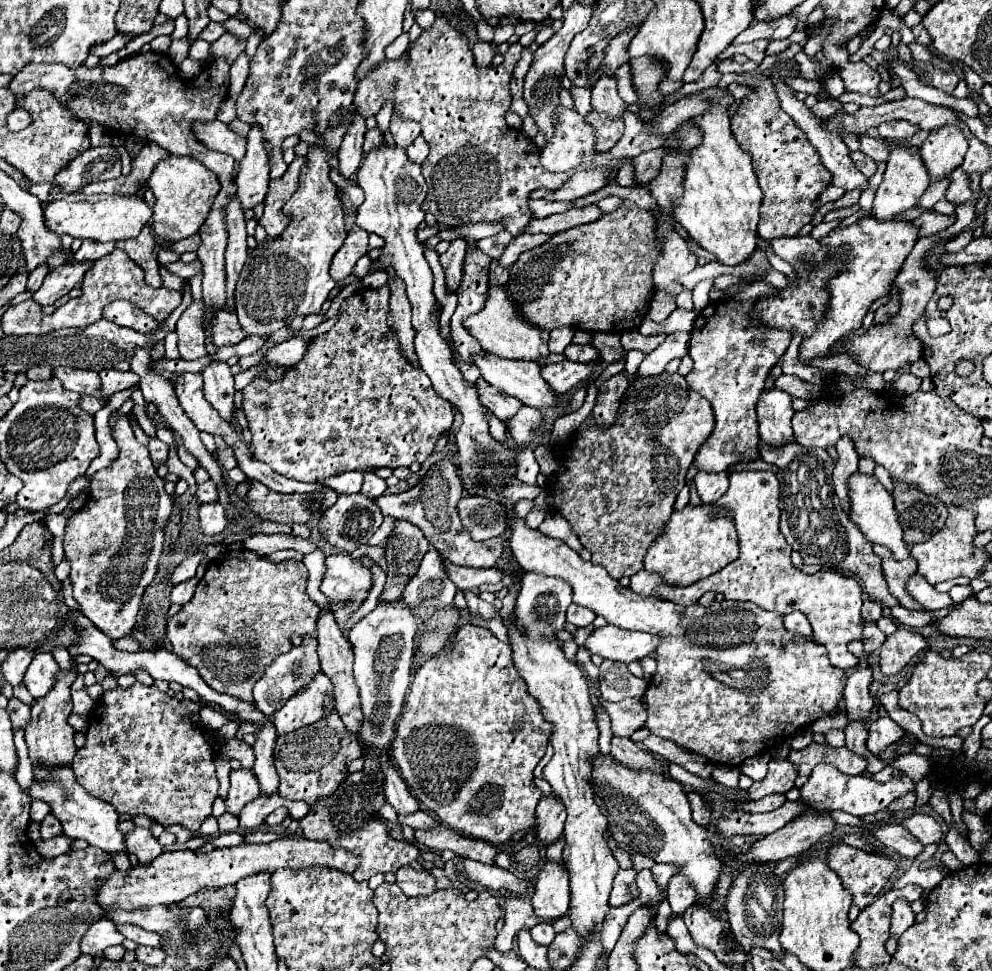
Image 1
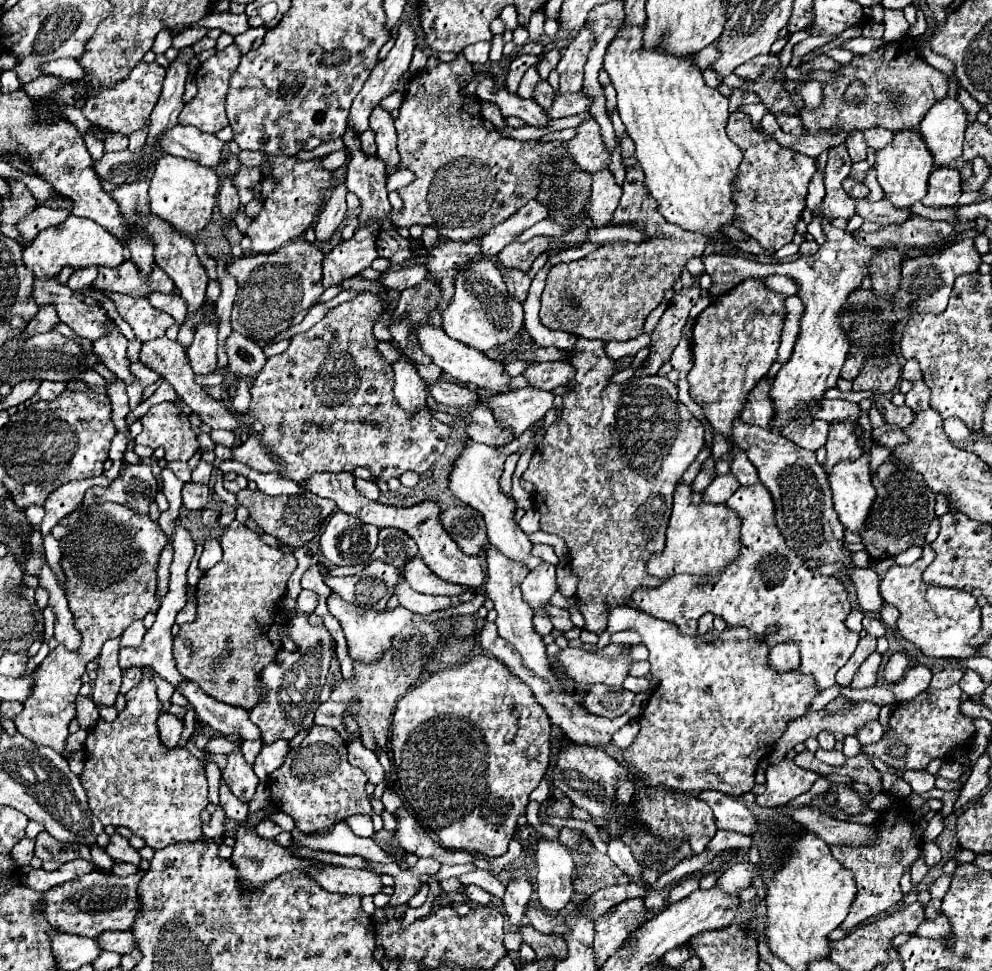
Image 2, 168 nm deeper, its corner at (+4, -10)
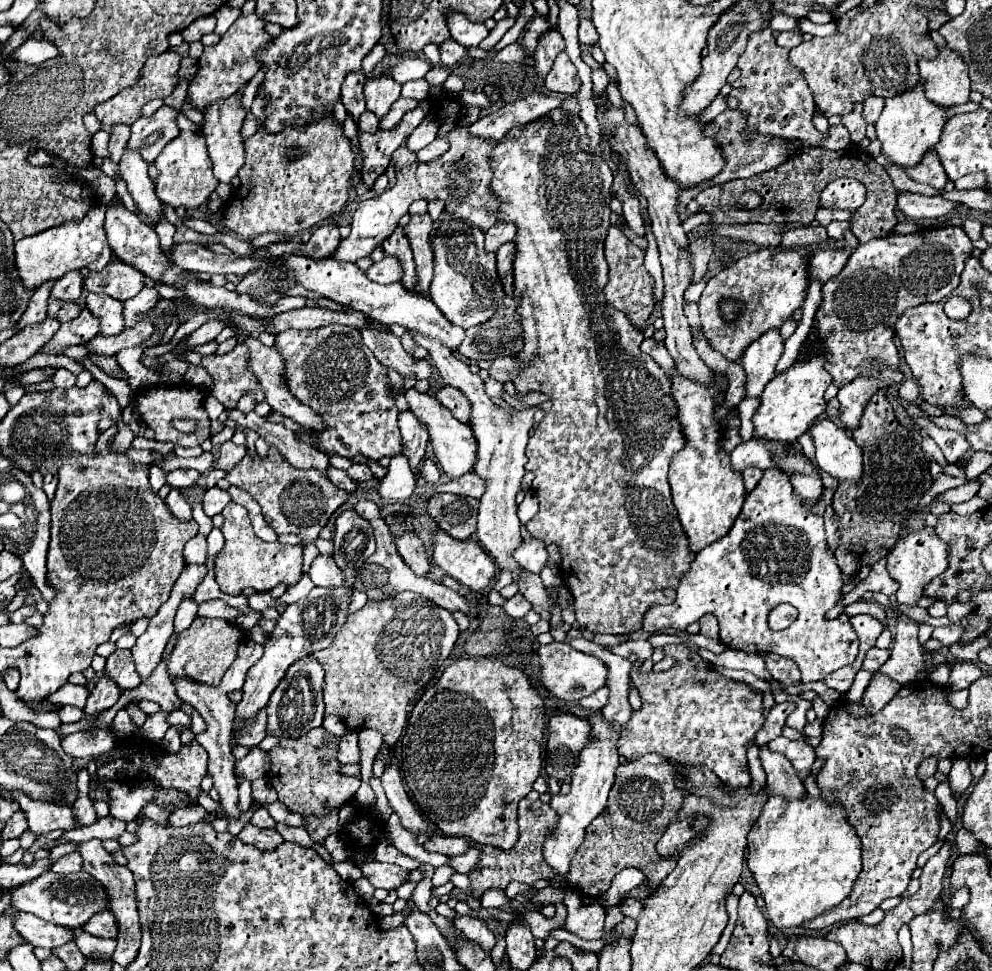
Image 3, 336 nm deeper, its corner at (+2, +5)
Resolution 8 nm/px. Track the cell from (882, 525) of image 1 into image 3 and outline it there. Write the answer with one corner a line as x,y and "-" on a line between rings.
822,420
812,426
812,438
816,444
816,464
822,472
830,474
838,482
858,482
862,478
862,448
832,420

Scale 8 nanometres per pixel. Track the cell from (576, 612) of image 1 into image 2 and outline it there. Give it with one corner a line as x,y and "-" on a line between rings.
548,603
546,613
548,613
548,617
550,617
550,621
552,621
552,625
554,625
554,629
556,629
556,631
566,633
566,631
570,631
570,629
574,627
566,609
560,609
560,607
554,607
554,605
550,605
550,603

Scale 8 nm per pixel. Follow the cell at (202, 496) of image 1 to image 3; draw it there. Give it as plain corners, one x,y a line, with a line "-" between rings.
188,468
172,470
172,472
166,474
168,484
170,484
172,488
180,488
180,490
194,486
194,484
198,482
198,478
200,478
200,472
196,472
196,470
188,470

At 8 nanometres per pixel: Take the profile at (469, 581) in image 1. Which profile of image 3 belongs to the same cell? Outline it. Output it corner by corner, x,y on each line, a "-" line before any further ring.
404,534
400,538
394,538
394,544
406,564
414,570
414,574
426,576
430,572
432,566
428,564
428,554
424,552
424,546
416,534

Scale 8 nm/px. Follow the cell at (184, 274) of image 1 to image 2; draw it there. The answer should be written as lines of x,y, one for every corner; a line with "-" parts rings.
124,261
116,269
106,269
100,267
98,277
94,279
92,287
96,291
110,291
110,293
122,293
130,297
148,297
154,291
160,293
172,293
174,285
160,267
154,267
150,277
142,275
140,269
136,267
134,261

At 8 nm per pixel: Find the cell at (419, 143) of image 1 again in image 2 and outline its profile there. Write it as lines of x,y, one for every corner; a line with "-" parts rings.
396,171
396,173
388,175
386,189
388,189
388,193
390,193
390,191
396,191
396,189
408,185
408,183
412,183
412,171

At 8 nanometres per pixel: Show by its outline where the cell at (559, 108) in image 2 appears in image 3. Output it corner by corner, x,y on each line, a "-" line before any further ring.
534,92
528,98
524,98
524,100
518,100
518,102
512,102
512,104
504,104
496,112
478,118
470,126
470,134
486,138
486,140
502,140
502,136
512,126
532,122
532,120
548,114
550,110
554,110
558,106
560,106
560,96
558,94

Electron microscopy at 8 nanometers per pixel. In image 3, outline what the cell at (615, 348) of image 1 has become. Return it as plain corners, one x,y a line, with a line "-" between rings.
518,296
504,298
494,318
466,330
460,354
472,360
496,360
522,350
522,324
518,324

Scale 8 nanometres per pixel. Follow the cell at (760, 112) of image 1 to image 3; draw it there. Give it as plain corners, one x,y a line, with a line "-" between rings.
746,190
746,192
738,198
738,206
740,206
740,208
750,208
750,210
754,210
754,208
758,208
758,204
762,204
762,198
760,198
758,192
754,192
754,190

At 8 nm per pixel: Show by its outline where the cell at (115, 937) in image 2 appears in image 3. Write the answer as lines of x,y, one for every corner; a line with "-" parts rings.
110,910
94,914
82,928
84,928
84,932
98,936
98,938
116,938
118,936
118,924

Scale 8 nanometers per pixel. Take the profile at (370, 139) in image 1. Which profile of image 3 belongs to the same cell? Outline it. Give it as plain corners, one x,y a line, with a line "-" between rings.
366,110
366,112
360,116
358,126
360,126
364,132
374,134
374,132
378,132
378,128
380,128
380,120
378,120
372,112
368,112
368,110

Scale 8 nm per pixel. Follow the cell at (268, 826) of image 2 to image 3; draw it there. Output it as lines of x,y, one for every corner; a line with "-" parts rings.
258,808
252,816
252,822
258,826
258,828
274,828
276,826
276,820
270,816
270,812
266,808

